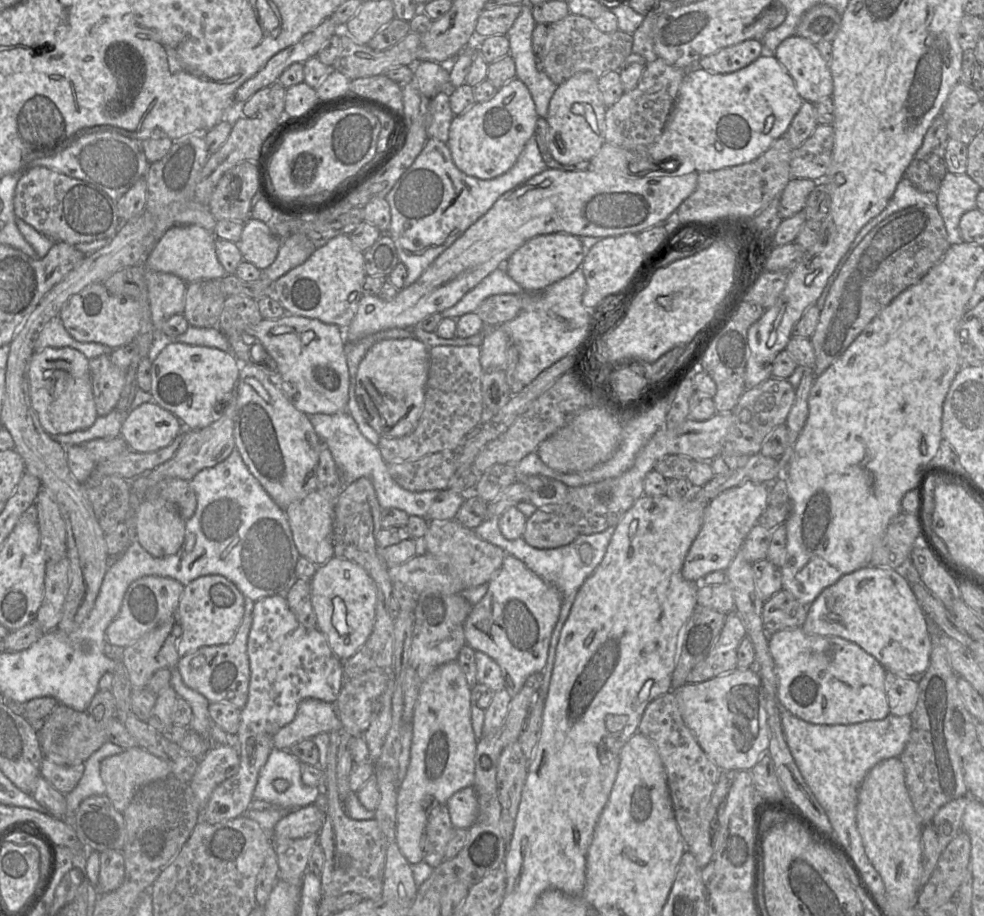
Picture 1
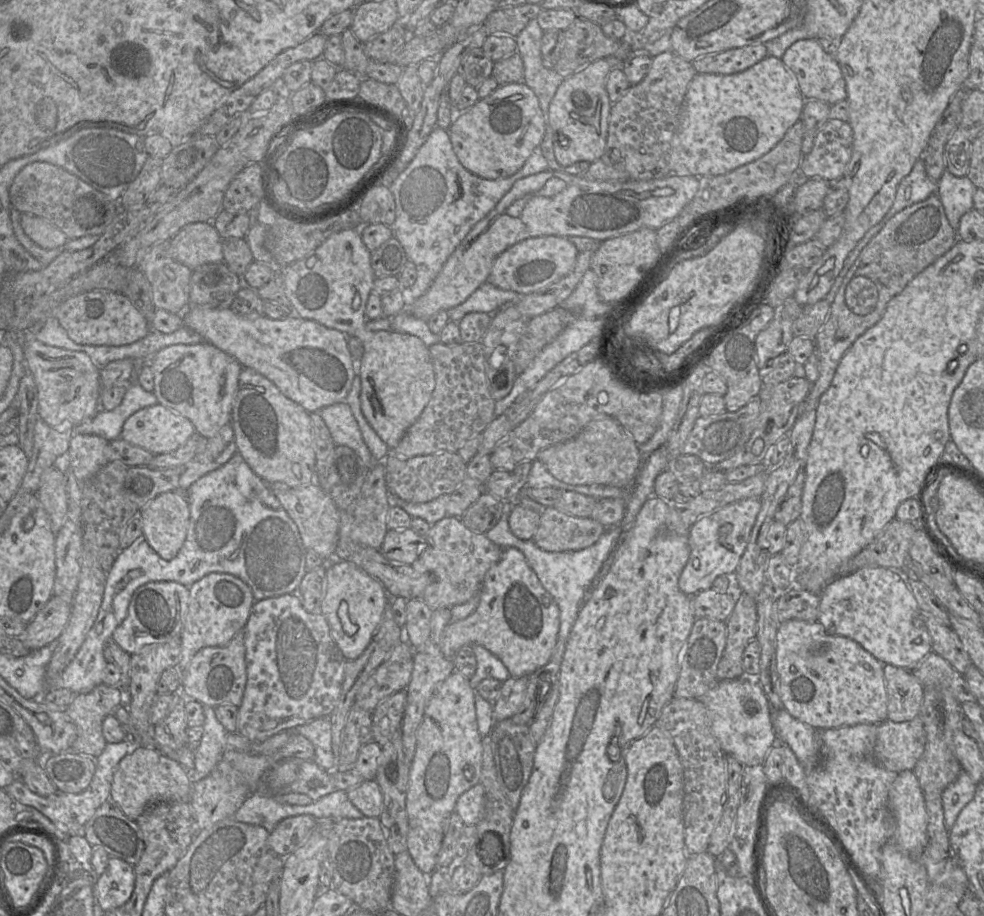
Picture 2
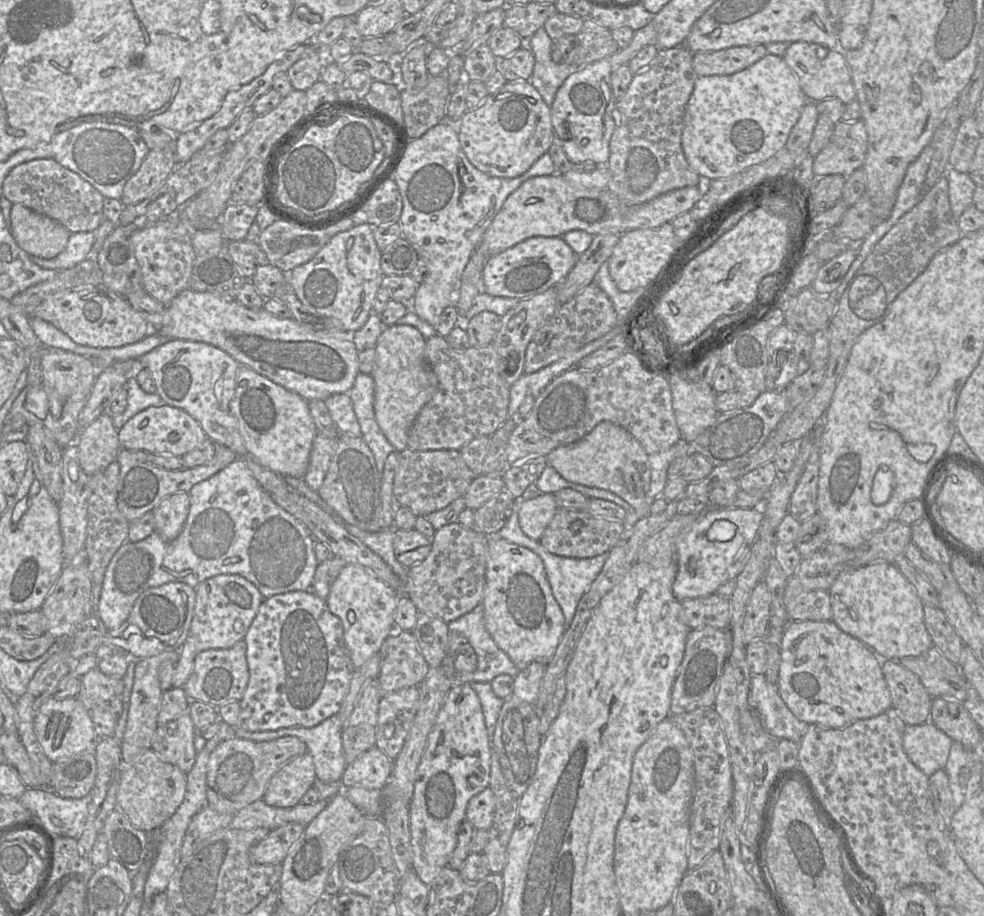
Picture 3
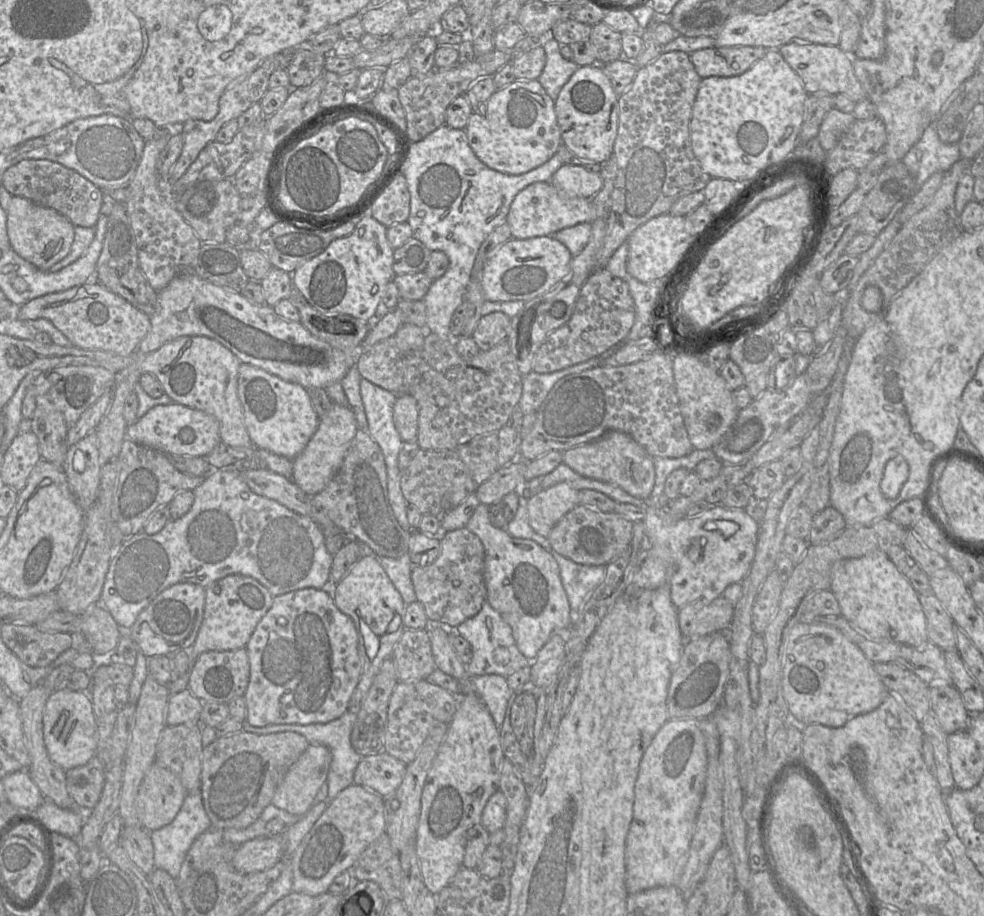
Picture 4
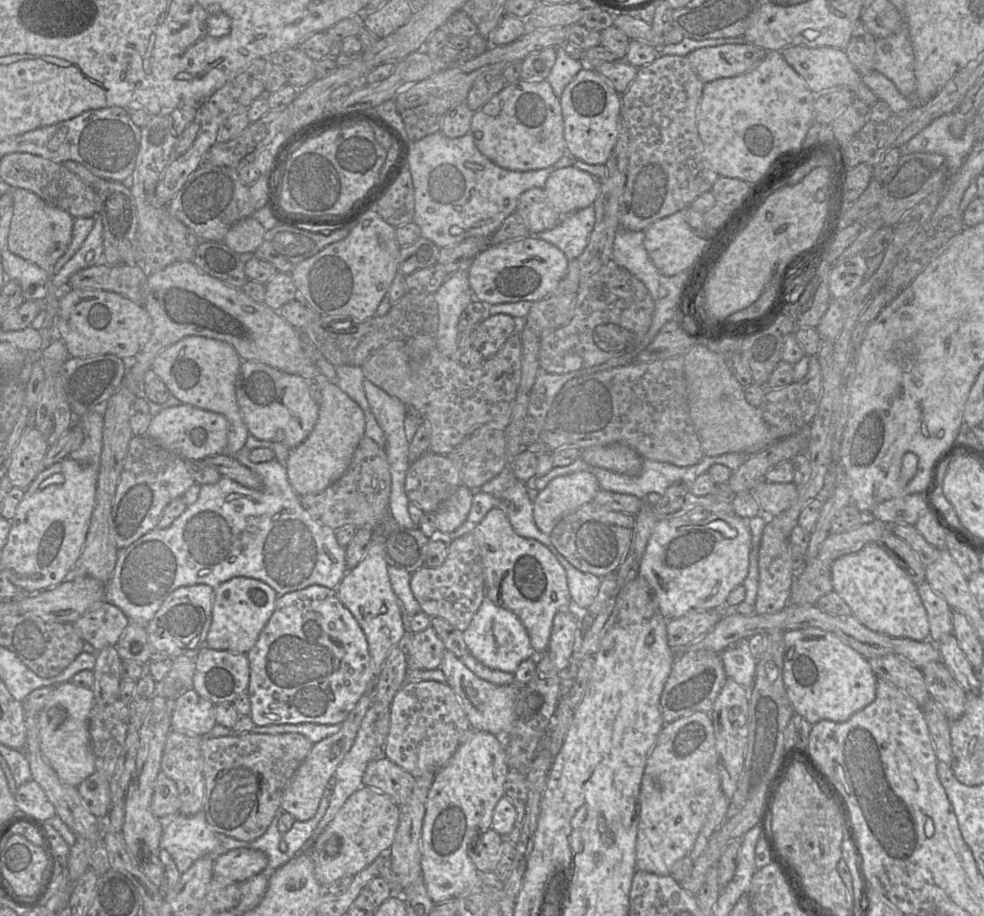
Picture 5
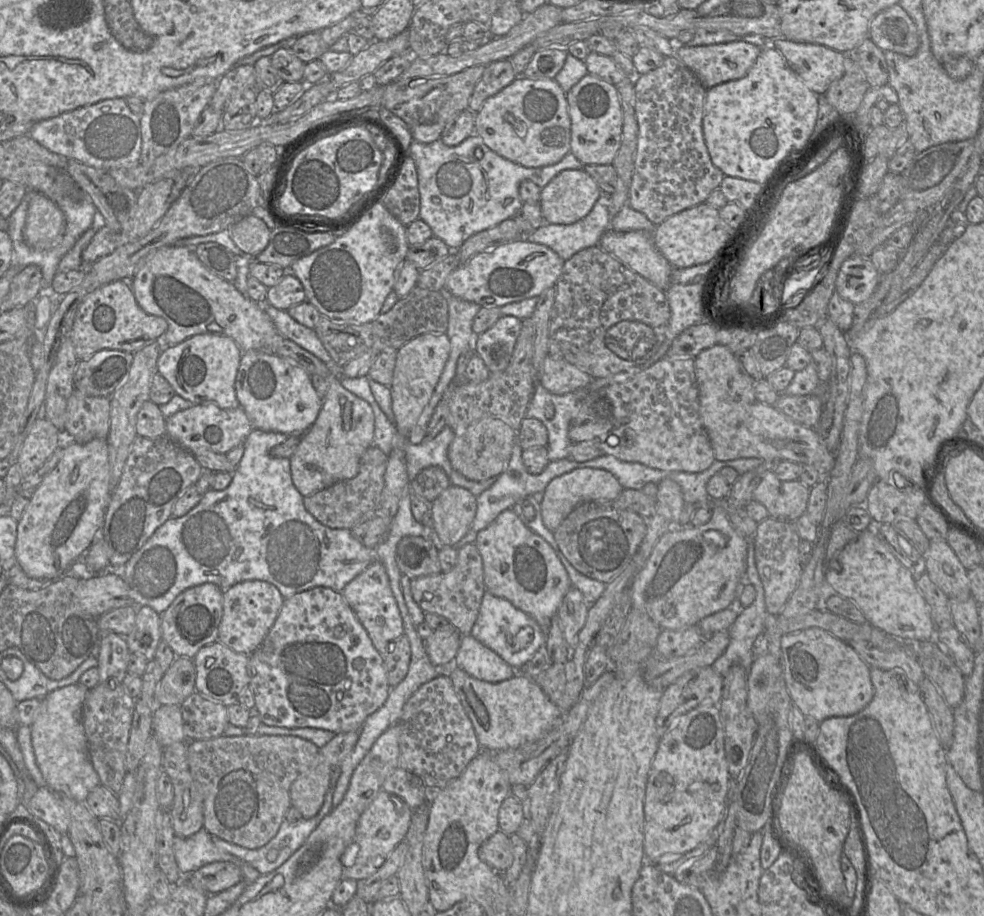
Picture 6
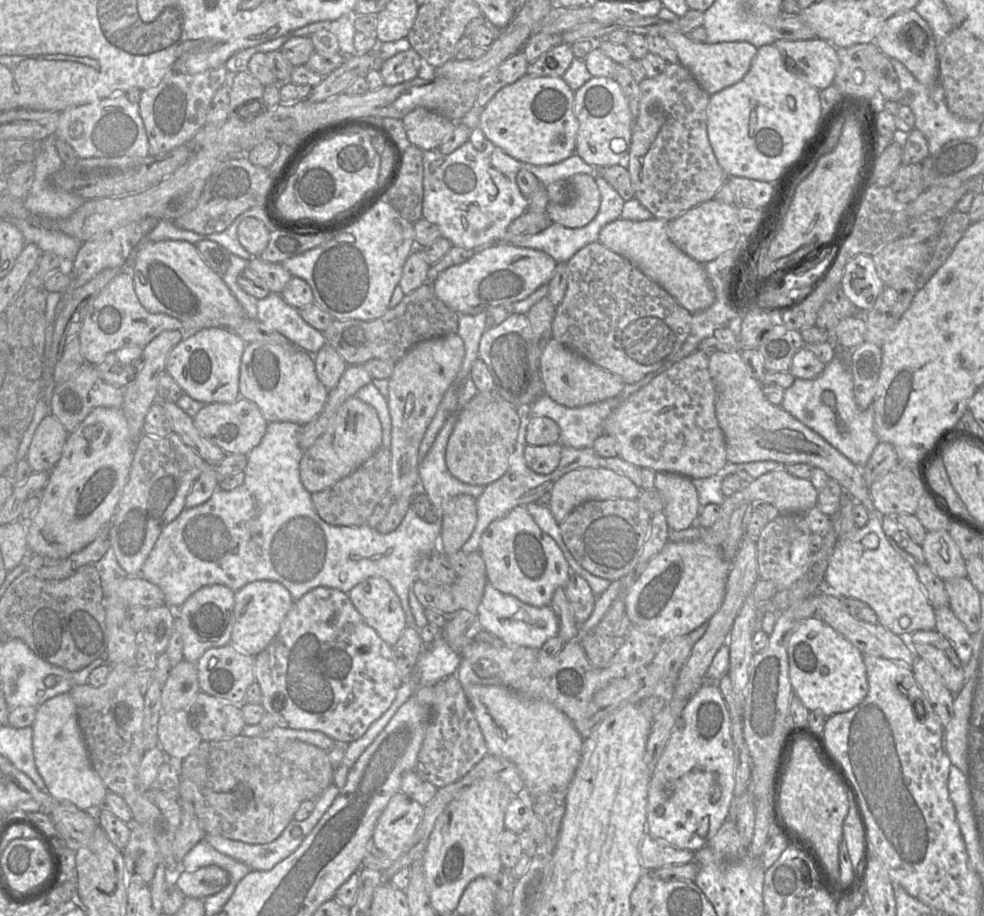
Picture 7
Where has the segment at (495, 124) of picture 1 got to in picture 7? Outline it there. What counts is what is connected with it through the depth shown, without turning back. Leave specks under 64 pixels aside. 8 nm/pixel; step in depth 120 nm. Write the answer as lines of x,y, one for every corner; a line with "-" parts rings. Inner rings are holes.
526,74
501,88
483,107
479,127
489,141
518,161
555,164
575,153
579,123
573,106
574,91
562,77

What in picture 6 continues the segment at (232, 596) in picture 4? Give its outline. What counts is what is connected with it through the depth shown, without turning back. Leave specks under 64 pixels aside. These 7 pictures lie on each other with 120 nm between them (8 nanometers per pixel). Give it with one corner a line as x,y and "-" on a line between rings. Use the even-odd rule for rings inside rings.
249,580
223,590
223,613
219,624
218,642
236,653
250,655
263,642
284,603
279,590
270,582

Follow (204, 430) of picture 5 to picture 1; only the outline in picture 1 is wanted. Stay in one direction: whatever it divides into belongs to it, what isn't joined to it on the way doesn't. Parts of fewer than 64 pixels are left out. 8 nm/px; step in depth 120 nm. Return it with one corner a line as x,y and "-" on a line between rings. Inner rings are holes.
154,402
131,410
121,428
121,437
128,448
138,453
166,448
181,433
181,421

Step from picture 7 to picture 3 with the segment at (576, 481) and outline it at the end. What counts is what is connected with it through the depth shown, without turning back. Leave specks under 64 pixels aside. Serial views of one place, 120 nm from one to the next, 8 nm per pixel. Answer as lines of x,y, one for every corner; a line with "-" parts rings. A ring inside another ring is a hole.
542,493
536,498
521,500
518,513
521,530
539,541
558,509
554,493

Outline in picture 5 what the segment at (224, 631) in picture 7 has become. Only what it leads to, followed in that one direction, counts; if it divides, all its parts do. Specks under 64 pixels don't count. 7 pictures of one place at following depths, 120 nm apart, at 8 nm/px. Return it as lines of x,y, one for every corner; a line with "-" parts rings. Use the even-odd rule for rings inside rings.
206,584
179,587
161,604
154,617
146,624
148,641
153,651
166,653
171,658
193,655
206,647
212,622
214,588

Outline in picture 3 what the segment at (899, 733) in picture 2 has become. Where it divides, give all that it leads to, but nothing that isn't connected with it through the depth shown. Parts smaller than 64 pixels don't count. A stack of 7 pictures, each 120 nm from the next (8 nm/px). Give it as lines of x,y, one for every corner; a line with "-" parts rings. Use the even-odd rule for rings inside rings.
931,721
906,725
903,749
910,761
927,776
944,769
953,740

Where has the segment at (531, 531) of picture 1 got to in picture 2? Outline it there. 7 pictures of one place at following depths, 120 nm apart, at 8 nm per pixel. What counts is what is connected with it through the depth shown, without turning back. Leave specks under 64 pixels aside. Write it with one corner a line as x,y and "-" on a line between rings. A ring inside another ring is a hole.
543,507
532,540
547,552
577,551
592,546
606,530
590,517
576,517
555,507

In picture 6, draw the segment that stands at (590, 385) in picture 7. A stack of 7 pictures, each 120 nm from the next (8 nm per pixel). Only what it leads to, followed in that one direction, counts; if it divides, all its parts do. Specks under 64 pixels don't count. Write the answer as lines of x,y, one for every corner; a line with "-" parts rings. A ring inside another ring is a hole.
547,356
544,360
541,385
557,395
570,393
588,385
593,379
571,363

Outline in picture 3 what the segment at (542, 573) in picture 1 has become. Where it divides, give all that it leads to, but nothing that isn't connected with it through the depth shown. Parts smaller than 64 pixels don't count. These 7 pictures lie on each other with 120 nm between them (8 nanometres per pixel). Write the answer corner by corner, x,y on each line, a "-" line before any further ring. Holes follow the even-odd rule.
521,499
516,500
517,501
514,504
514,510
511,516
509,517
506,524
499,530
496,536
503,538
511,543
528,548
542,559
545,567
546,577
551,586
553,596
564,614
565,626
568,628
575,616
580,599
601,572
604,563
609,557
609,552
605,552
591,558
571,558
550,553
540,543
540,541
528,537
521,530
518,521

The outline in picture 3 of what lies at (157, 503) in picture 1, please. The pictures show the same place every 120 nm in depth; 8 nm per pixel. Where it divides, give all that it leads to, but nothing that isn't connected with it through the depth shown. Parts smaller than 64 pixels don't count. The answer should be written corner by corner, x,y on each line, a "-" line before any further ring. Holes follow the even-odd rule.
177,492
165,497
151,511
154,516
154,532
166,542
176,539
185,525
189,509
189,492

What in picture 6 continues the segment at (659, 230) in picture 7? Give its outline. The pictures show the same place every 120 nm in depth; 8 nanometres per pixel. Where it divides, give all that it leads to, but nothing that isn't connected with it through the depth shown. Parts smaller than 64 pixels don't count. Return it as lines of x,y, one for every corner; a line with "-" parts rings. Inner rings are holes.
607,229
599,246
660,290
668,288
673,266
656,248
651,233

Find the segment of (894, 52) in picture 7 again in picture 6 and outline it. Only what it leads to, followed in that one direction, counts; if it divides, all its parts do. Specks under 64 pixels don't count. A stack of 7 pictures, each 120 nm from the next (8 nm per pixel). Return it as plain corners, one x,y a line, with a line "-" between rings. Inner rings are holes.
899,4
875,15
870,22
869,38
883,51
908,57
915,55
919,47
916,25

